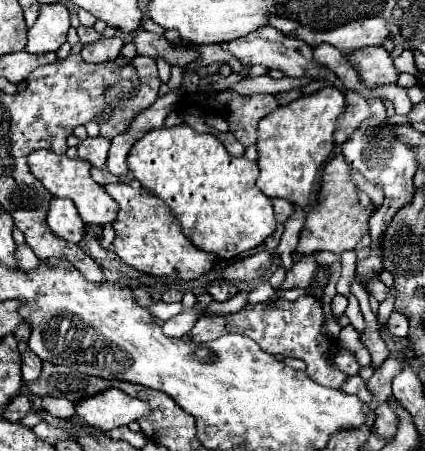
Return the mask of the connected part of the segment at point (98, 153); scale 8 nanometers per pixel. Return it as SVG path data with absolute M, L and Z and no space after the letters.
M103 136L87 138L79 144L77 150L79 150L81 160L87 160L95 168L103 168L107 160L107 152L109 152L109 140L105 140Z

